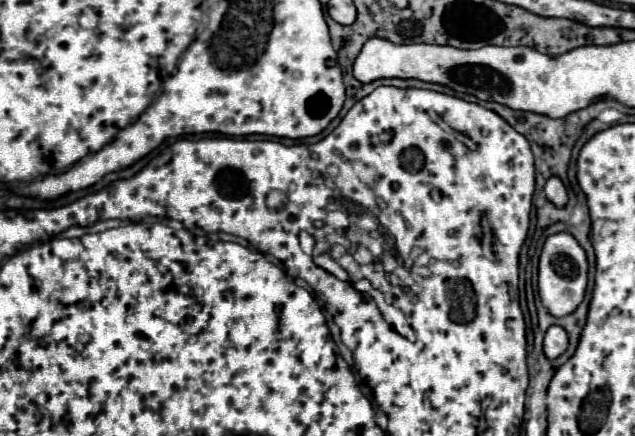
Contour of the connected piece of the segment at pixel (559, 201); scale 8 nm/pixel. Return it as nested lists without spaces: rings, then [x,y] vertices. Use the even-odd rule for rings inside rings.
[[[550,176],[546,180],[546,186],[544,186],[544,194],[546,198],[558,206],[558,208],[564,208],[568,204],[568,194],[566,194],[566,188],[562,184],[562,180],[558,176]]]

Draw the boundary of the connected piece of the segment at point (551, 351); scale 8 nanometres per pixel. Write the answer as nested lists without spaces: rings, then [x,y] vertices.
[[[550,326],[544,336],[544,354],[548,360],[556,360],[568,348],[568,334],[562,326]]]

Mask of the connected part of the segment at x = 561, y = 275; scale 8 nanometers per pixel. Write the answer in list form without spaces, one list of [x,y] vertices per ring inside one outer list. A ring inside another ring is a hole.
[[[568,232],[550,236],[544,244],[538,266],[538,294],[546,310],[556,318],[572,314],[584,300],[586,286],[588,286],[588,262],[580,244]]]

